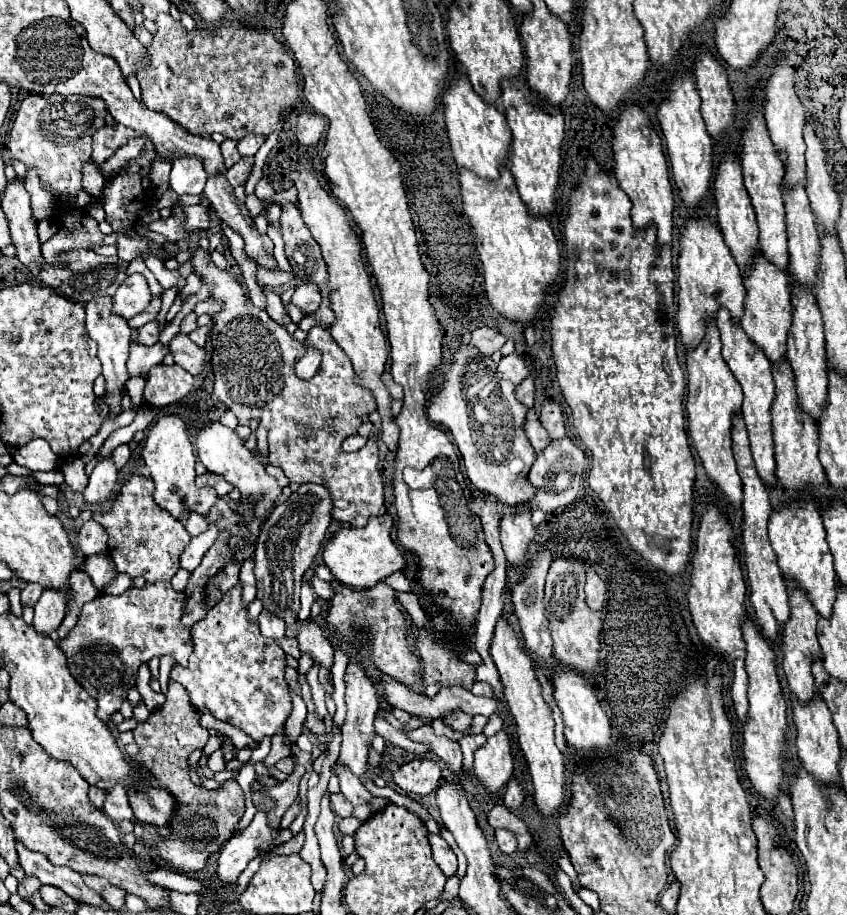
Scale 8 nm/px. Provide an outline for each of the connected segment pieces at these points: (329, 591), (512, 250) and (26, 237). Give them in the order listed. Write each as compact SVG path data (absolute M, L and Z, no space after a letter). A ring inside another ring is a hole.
M313 576L313 578L311 578L311 586L313 586L313 590L317 592L317 596L319 596L319 598L323 598L323 600L331 600L331 596L335 596L333 588L329 588L329 584L327 584L327 582L323 582L323 580L321 580L321 578L317 578L317 576Z
M501 166L499 180L483 180L471 170L461 168L459 184L463 208L473 226L475 246L483 262L487 298L503 316L527 326L535 320L535 312L543 304L545 288L553 284L561 264L557 238L549 220L529 214L507 166Z
M15 178L7 184L5 194L1 198L1 208L7 214L11 240L15 246L15 254L19 262L29 264L41 258L41 246L37 240L37 220L31 212L29 194L23 188L23 182Z

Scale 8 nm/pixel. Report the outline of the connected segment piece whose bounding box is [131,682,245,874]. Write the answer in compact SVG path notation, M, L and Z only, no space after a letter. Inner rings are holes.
M169 682L165 706L153 712L145 724L137 724L133 734L135 744L139 746L139 754L131 758L131 764L141 766L149 774L153 774L177 800L177 812L173 812L173 818L169 822L171 836L165 836L157 842L157 854L175 870L181 870L185 874L197 872L235 834L237 822L243 818L245 812L243 790L235 780L225 782L221 790L205 790L191 784L187 772L187 758L193 750L207 744L209 732L199 724L199 712L191 706L189 696L185 694L181 684ZM207 824L217 830L217 838L211 842L207 842L203 836L203 828Z

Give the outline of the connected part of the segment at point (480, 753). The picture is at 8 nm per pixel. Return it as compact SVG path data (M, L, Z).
M501 730L475 752L475 776L489 792L501 792L515 768L511 736Z

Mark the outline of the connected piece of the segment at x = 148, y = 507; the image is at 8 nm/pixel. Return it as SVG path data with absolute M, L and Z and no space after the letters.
M129 476L113 498L109 510L95 510L93 520L99 522L109 534L109 556L119 574L143 576L147 582L171 582L177 574L179 556L189 544L191 536L185 526L167 514L153 500L153 480L143 476Z

